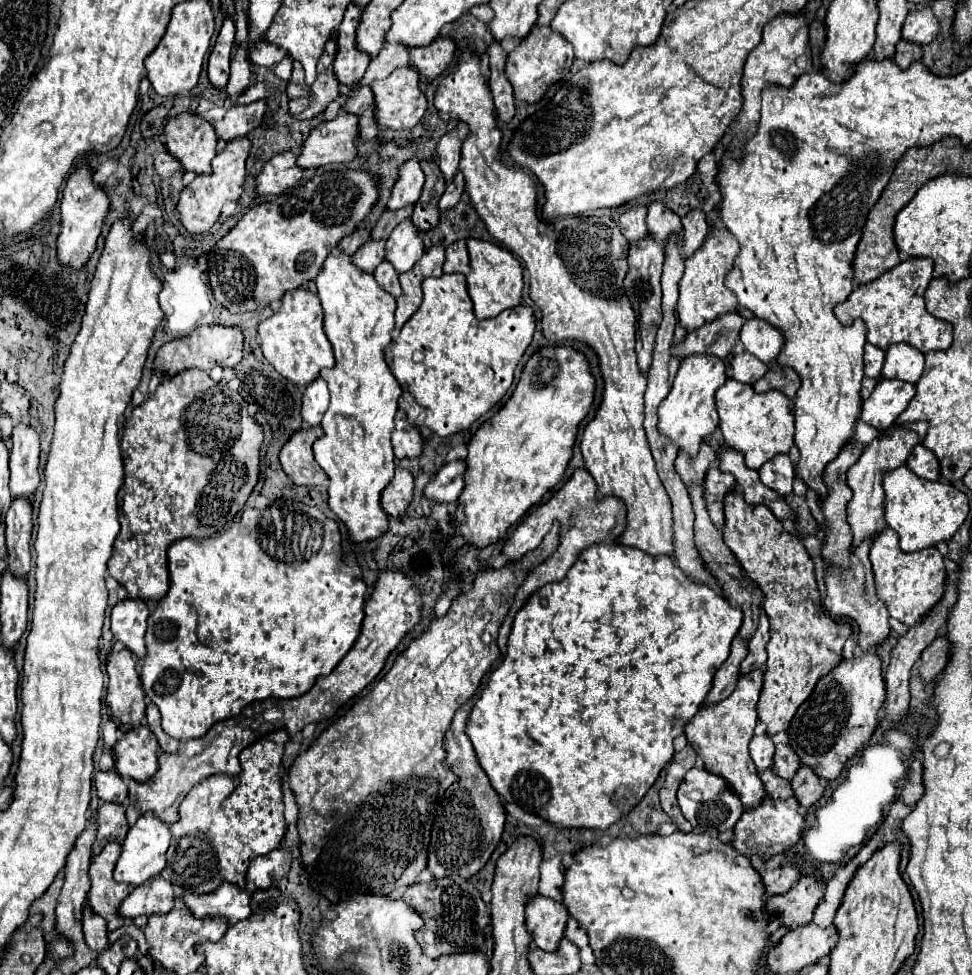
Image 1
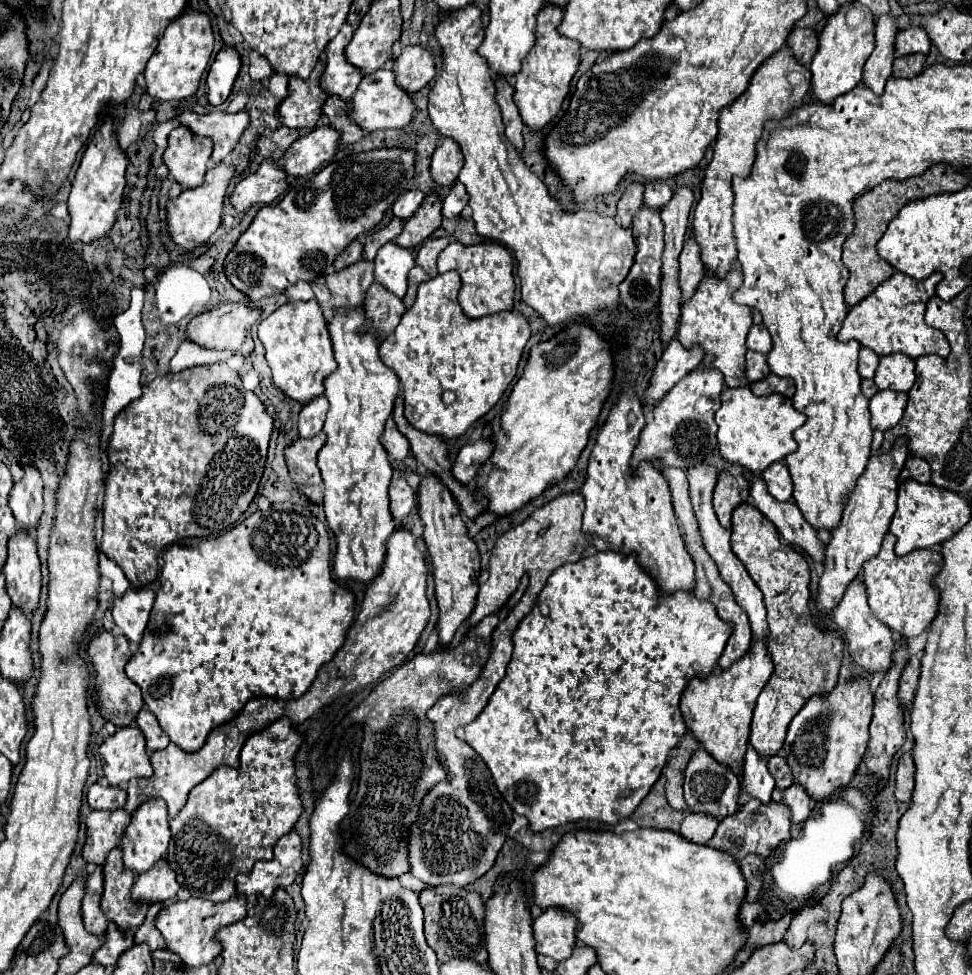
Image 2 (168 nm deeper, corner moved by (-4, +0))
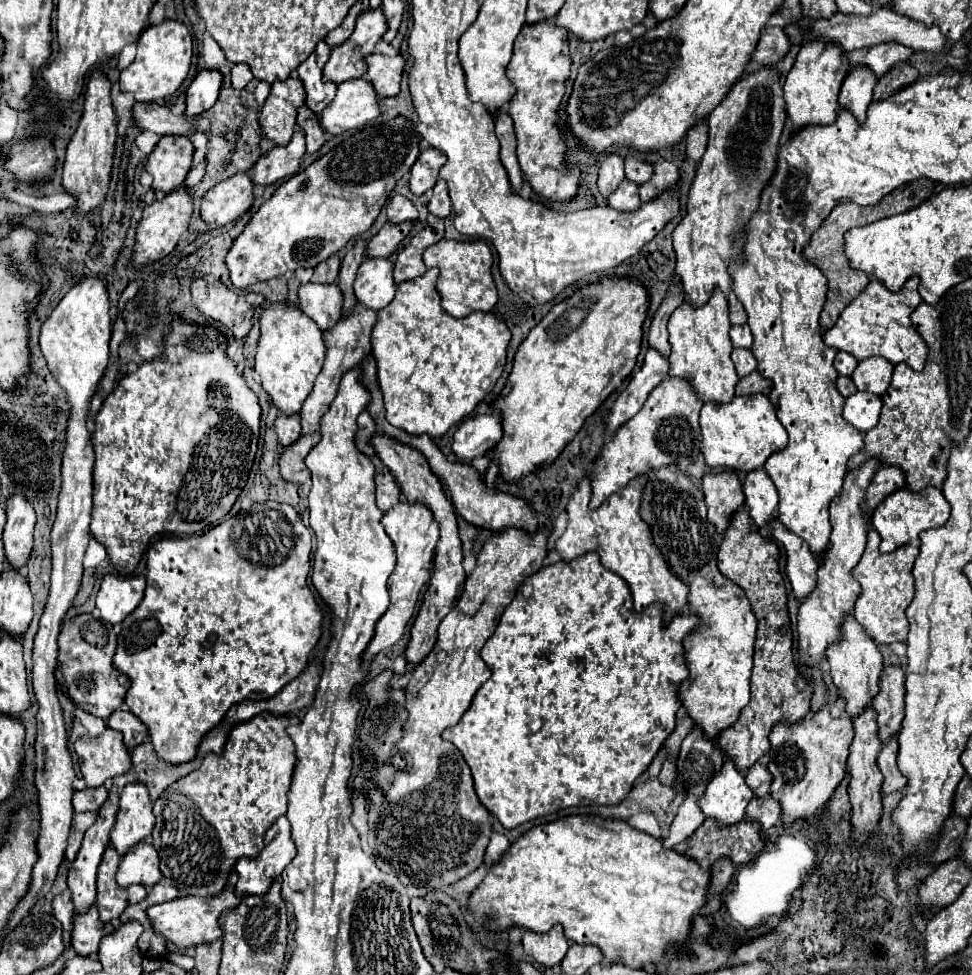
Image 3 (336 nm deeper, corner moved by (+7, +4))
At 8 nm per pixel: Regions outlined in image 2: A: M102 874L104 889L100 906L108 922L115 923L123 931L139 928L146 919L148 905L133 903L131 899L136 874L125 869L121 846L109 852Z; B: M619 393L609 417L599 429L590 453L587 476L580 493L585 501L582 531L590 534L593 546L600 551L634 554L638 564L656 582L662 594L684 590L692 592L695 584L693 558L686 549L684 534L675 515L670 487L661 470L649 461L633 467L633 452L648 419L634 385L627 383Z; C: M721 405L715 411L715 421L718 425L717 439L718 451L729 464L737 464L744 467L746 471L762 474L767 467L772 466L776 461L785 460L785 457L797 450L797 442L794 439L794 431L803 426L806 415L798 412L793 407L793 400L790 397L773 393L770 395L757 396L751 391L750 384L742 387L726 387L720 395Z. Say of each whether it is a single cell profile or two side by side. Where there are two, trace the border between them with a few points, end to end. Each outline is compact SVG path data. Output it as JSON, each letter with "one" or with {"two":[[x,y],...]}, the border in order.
{"A":"one","B":"one","C":"one"}

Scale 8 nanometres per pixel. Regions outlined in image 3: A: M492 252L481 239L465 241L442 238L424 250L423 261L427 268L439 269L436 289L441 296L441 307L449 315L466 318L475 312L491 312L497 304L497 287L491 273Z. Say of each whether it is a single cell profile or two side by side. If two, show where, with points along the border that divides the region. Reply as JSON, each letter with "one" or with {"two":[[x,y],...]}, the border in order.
{"A":"one"}

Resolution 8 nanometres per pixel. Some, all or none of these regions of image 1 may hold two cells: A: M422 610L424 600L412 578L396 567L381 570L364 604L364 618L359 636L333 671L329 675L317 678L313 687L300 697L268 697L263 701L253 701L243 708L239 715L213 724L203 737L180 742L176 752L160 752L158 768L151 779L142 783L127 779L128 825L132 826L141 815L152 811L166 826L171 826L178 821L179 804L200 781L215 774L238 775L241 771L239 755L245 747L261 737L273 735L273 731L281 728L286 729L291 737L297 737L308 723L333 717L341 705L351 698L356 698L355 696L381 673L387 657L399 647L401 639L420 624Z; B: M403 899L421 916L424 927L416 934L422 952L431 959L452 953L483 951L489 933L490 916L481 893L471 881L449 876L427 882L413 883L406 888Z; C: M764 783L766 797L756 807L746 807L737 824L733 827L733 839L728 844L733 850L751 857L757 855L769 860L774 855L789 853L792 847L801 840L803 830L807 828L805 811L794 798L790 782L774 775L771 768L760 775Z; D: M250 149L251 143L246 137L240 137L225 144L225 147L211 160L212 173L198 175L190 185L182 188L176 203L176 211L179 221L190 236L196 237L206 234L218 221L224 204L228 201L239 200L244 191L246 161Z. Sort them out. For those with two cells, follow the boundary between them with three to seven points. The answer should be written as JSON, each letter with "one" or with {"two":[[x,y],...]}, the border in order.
{"A":"one","B":"one","C":{"two":[[766,796],[774,799],[793,797]]},"D":"one"}

